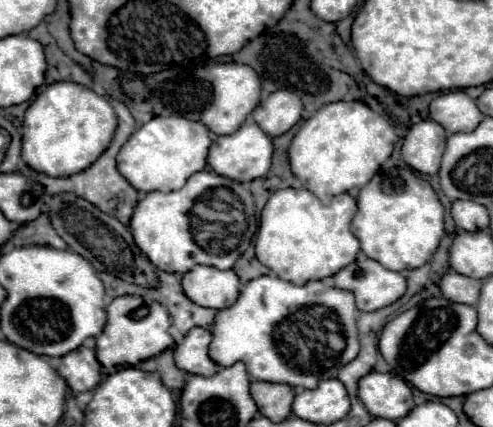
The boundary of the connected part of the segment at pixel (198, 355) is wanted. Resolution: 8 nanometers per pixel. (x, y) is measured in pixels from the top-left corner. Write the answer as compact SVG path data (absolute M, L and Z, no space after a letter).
M199 326L191 328L185 340L175 348L177 368L189 374L213 376L219 366L207 354L209 344L211 344L211 332L207 328L199 328Z

